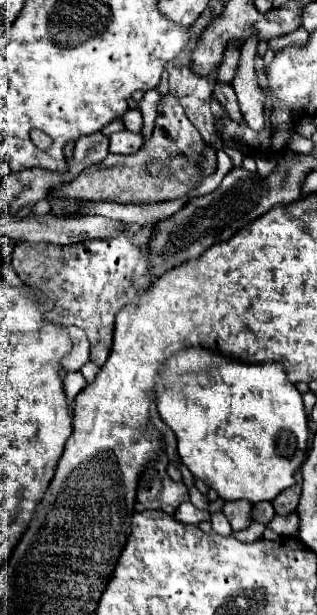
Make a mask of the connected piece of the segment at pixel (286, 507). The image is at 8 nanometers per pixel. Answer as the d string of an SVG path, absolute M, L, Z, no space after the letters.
M295 472L295 484L285 488L285 492L281 492L281 496L277 496L277 500L271 502L275 508L275 514L287 516L287 514L295 512L295 508L299 504L299 496L301 496L301 474Z

